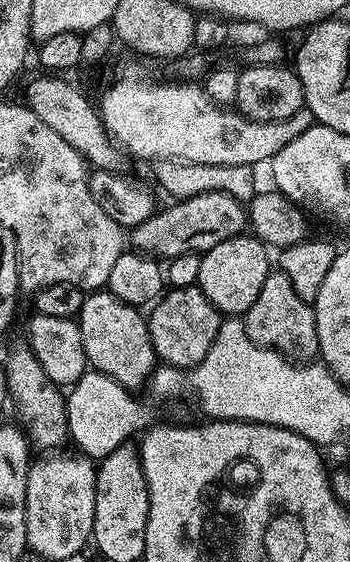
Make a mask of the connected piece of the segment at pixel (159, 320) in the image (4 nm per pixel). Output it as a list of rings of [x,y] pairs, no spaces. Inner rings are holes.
[[[198,285],[168,289],[163,297],[154,303],[151,312],[147,327],[153,340],[156,359],[160,363],[190,371],[191,367],[205,360],[209,348],[213,348],[221,315],[218,308],[199,291]]]

